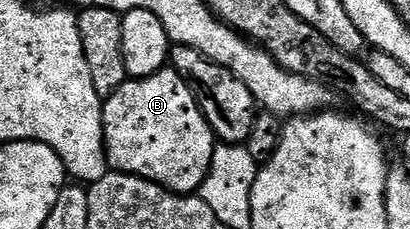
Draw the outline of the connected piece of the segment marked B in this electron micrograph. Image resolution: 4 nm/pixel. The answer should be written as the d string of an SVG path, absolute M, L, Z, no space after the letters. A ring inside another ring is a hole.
M173 69L160 70L149 78L125 81L119 92L104 99L101 119L105 129L105 154L109 158L110 167L116 173L146 178L167 188L172 194L193 196L200 191L211 164L215 135L191 88Z

